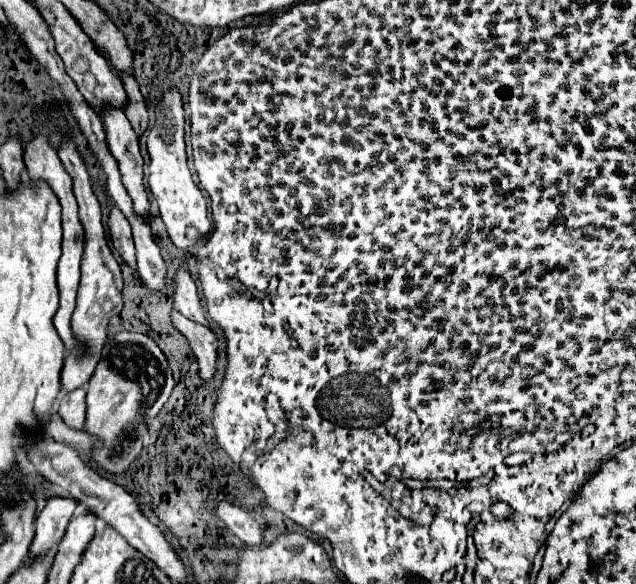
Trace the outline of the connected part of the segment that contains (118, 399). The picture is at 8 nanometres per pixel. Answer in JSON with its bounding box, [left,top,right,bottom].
[85,332,175,472]

